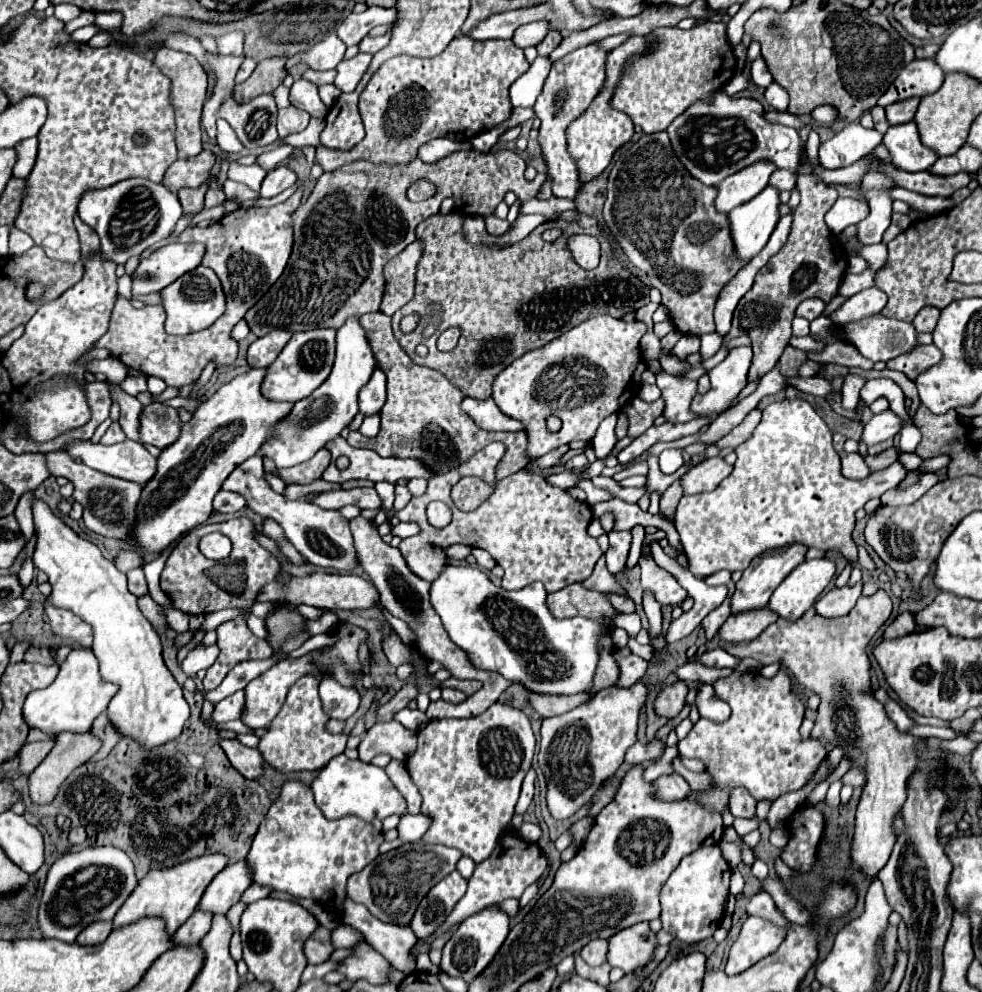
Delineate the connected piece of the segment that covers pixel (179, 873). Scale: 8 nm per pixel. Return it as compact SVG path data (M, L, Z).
M203 856L201 860L187 860L185 864L177 864L177 868L149 872L143 880L139 880L137 892L129 896L125 908L121 908L121 912L117 912L117 916L113 918L113 928L133 924L141 918L161 918L165 922L167 934L171 936L197 910L205 888L223 868L225 856Z

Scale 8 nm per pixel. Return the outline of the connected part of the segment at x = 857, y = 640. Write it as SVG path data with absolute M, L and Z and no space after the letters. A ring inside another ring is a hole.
M879 588L873 596L861 596L847 616L825 618L811 608L797 622L773 622L759 638L751 642L719 644L735 656L755 658L763 666L765 660L783 664L799 684L821 698L811 736L823 736L827 744L839 744L845 756L853 756L851 766L861 768L867 778L857 806L851 858L853 866L863 868L869 876L875 876L885 866L897 840L893 834L893 816L899 812L899 804L903 804L907 798L907 778L919 764L919 756L913 756L913 752L917 752L921 744L921 738L897 730L895 722L887 716L883 704L875 698L871 688L867 644L887 622L889 614L891 598Z

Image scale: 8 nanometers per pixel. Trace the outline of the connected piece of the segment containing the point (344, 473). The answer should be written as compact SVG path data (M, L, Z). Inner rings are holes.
M341 436L337 440L331 440L325 448L331 450L333 462L323 472L323 480L343 484L345 480L351 480L351 478L367 478L367 480L373 480L373 482L385 480L385 482L397 484L397 480L401 480L401 478L411 480L411 478L417 478L417 476L421 476L421 478L431 478L433 476L421 462L417 462L413 458L405 458L405 460L381 458L375 450L349 446L347 440L341 438ZM339 456L347 456L351 460L351 470L339 470L335 466L335 460Z

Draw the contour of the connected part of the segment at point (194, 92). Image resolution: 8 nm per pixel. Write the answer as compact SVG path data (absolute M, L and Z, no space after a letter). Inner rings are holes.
M157 48L153 64L171 80L169 102L175 110L175 124L177 124L175 140L177 140L179 158L197 156L203 150L201 148L201 108L207 100L207 74L195 56L171 48Z

